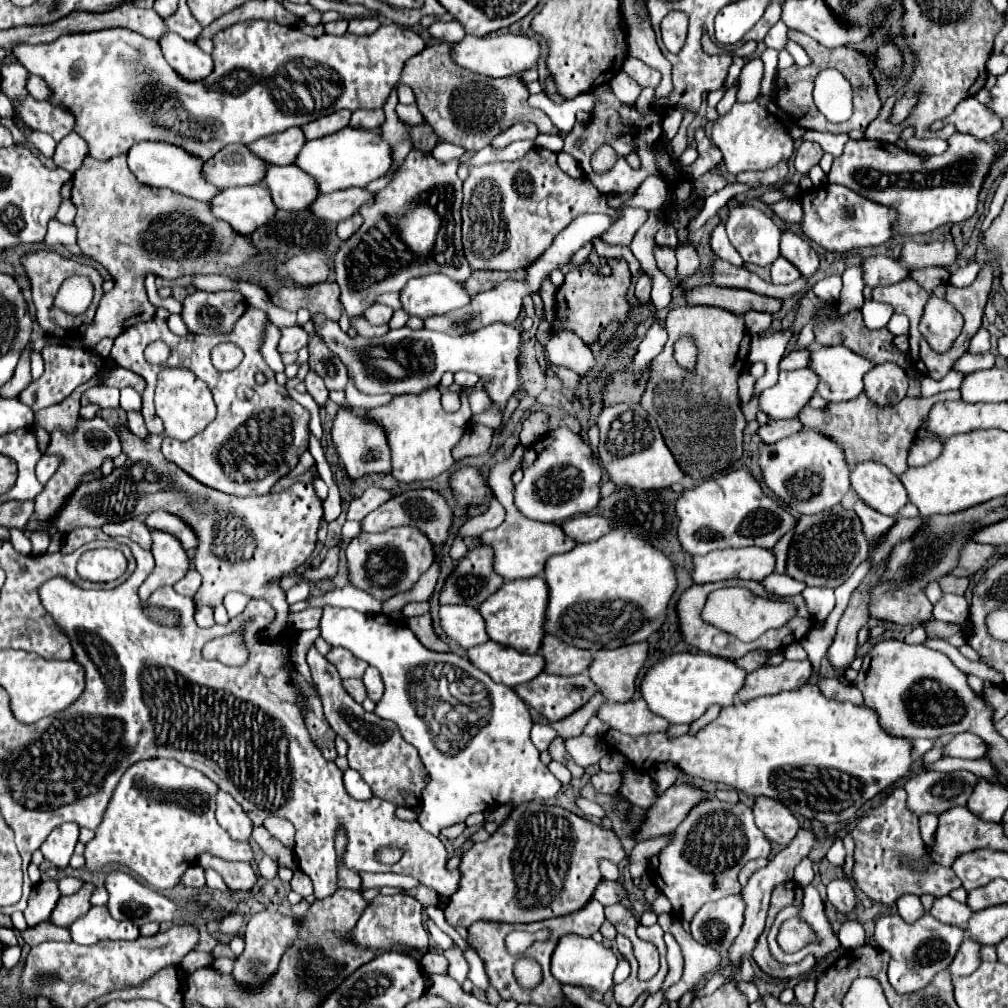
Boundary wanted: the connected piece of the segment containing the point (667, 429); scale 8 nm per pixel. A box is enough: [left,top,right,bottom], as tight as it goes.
[642,305,750,483]

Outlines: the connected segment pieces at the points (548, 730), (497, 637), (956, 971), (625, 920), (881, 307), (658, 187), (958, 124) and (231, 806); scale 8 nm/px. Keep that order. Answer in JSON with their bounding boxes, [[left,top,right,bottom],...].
[[532,723,558,751],[480,577,548,653],[950,939,980,977],[606,903,638,941],[862,301,892,329],[616,177,668,213],[930,96,1002,139],[216,789,252,841]]

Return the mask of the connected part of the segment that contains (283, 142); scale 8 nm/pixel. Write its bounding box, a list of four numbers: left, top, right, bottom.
[248,127,306,165]

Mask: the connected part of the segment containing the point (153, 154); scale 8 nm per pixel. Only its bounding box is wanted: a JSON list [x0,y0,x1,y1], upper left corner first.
[128,141,220,201]

